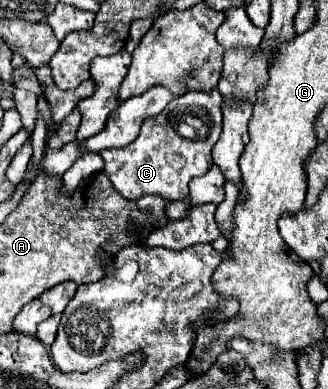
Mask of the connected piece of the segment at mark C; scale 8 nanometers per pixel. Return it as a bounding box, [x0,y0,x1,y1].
[99,89,223,199]

